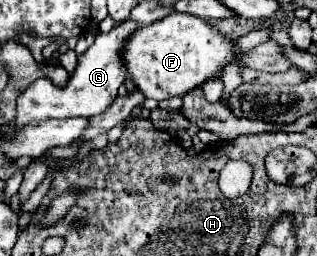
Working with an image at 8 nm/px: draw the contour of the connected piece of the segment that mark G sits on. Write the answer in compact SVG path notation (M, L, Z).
M123 21L117 27L113 27L109 33L99 33L95 43L77 57L77 67L69 75L67 85L57 87L51 79L37 79L29 85L19 97L17 97L17 129L23 129L25 125L33 121L47 121L47 119L69 119L69 117L93 117L99 113L105 113L111 107L111 101L117 97L117 89L127 79L127 73L123 69L123 63L119 61L119 49L123 47L125 39L137 31L139 25L135 21Z

